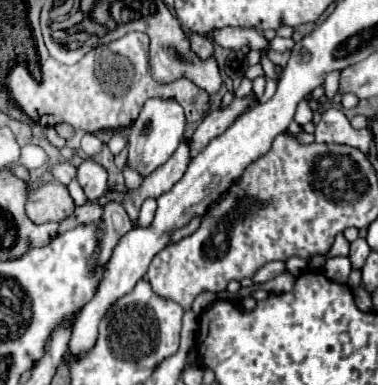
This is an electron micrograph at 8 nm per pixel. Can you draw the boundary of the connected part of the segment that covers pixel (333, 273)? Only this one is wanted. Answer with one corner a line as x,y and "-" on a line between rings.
334,257
334,259
328,259
322,267
324,275
330,279
330,281
338,281
338,283
348,283
348,275
352,271
350,267
350,261
346,257

